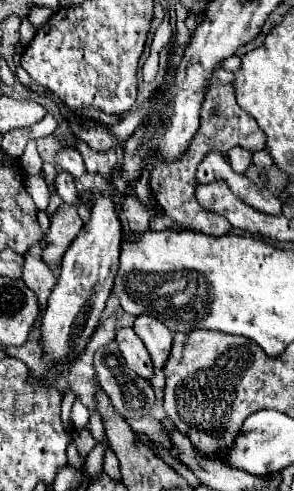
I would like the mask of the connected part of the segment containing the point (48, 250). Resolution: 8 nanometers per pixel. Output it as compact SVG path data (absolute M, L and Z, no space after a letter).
M63 204L51 216L51 228L49 228L49 234L45 236L45 248L41 258L53 272L57 272L65 250L69 248L73 238L77 238L81 228L83 228L83 222L77 214L77 208L71 204Z

